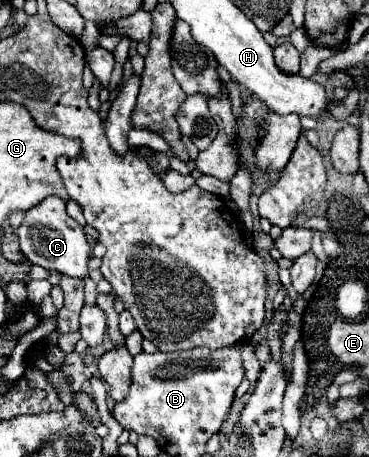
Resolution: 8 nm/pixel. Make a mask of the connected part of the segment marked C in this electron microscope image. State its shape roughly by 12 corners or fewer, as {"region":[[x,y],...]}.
{"region":[[60,198],[32,206],[16,232],[32,264],[88,276],[90,244]]}

